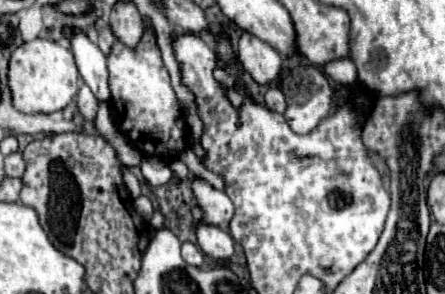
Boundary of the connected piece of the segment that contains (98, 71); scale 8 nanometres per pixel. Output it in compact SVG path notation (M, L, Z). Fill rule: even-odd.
M64 27L64 33L70 39L70 49L76 59L76 67L84 83L92 89L92 93L100 101L110 101L110 89L108 89L108 67L106 67L106 55L98 49L94 39L86 35L80 29Z

